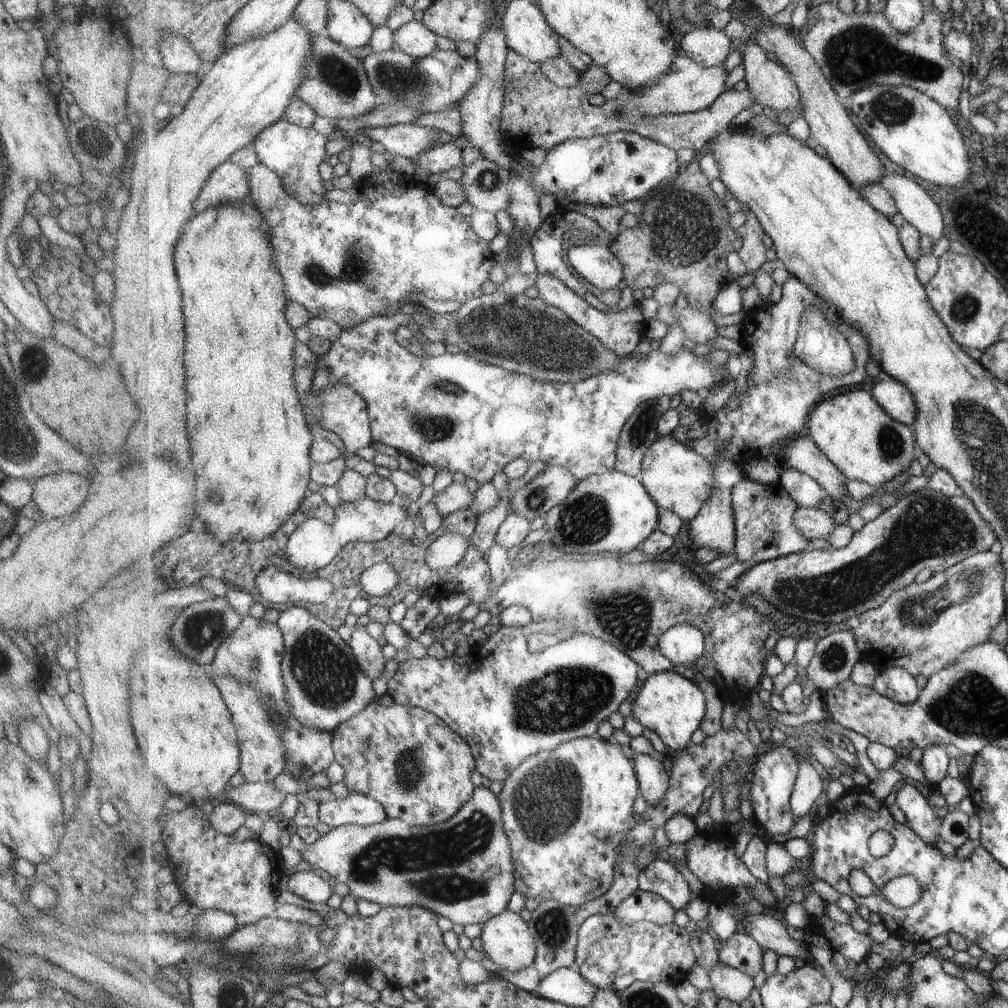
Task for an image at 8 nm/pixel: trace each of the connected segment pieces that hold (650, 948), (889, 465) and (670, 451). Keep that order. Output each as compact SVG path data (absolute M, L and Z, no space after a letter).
M613 913L590 916L579 929L579 940L576 948L576 969L598 989L622 993L635 981L658 983L662 980L674 981L681 984L689 978L692 968L696 965L697 958L691 948L690 927L677 925L658 925L649 921L641 921L626 925Z
M868 388L839 391L811 411L807 431L815 444L836 464L849 480L882 487L909 470L915 462L916 434L909 425L895 420Z
M672 435L657 438L648 448L642 467L642 483L656 500L660 510L670 510L685 522L691 523L697 518L704 504L710 499L716 484L714 464L694 448L691 450L684 443L677 442Z

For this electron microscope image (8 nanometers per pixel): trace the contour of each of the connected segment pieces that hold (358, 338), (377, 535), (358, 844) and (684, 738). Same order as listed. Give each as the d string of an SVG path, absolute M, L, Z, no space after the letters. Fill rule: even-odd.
M399 311L395 315L377 315L369 320L363 321L353 328L342 330L342 335L331 344L331 350L328 354L322 357L317 357L315 369L319 367L328 370L328 378L331 383L339 385L347 385L354 388L367 401L368 411L370 414L370 425L372 428L372 437L375 442L383 443L394 447L399 454L410 456L420 466L431 466L435 472L439 470L447 470L450 474L453 472L462 472L467 478L474 478L478 486L483 486L487 482L491 482L495 478L497 472L501 472L508 466L512 460L525 459L527 462L536 463L544 462L549 465L559 465L572 472L580 481L589 478L591 475L600 475L605 471L612 471L616 468L618 459L618 448L620 446L620 438L624 431L625 424L628 423L629 417L643 404L645 401L657 400L661 396L668 397L673 394L679 394L681 390L693 390L699 394L710 390L713 386L723 384L720 382L726 381L725 368L714 368L703 360L704 356L695 356L689 350L679 351L677 354L668 355L661 350L651 350L647 358L642 360L634 360L632 357L623 357L620 361L620 366L617 369L610 369L599 376L594 376L578 383L545 383L533 382L533 377L529 376L515 376L511 371L498 367L497 365L486 365L484 362L470 357L465 352L461 351L456 355L444 353L436 357L419 356L413 354L405 345L400 343L397 338L397 332L401 326L415 328L414 315L408 315Z
M365 496L356 503L343 501L339 508L334 508L334 516L335 520L331 525L315 517L306 518L305 522L301 522L299 528L293 530L293 534L289 536L288 546L285 549L287 560L300 569L315 573L329 565L347 543L382 541L393 533L403 520L408 520L411 514L396 502L382 503Z
M482 785L475 786L473 798L465 803L461 810L447 822L431 825L428 827L413 827L405 821L399 819L387 819L376 825L349 825L331 829L326 835L323 835L316 843L306 845L306 849L298 851L302 856L302 866L307 866L315 871L323 873L331 880L343 882L350 890L351 895L355 899L367 899L375 901L381 906L420 906L430 908L437 912L438 915L444 916L451 920L454 924L461 924L463 927L467 924L483 924L485 926L494 916L500 915L507 911L507 904L516 891L516 870L515 861L512 859L511 840L508 836L503 822L503 805L498 795L493 794L489 788Z
M675 671L660 672L644 680L643 688L634 695L631 715L646 729L655 732L663 740L664 747L681 752L700 729L708 711L707 702L704 689L692 680Z

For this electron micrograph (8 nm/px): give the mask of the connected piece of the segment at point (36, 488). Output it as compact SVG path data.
M73 473L49 474L33 484L31 501L43 519L74 513L85 500L89 481Z

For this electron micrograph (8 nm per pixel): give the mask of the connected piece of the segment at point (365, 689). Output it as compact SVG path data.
M300 604L280 613L277 624L284 632L282 667L288 701L307 729L333 733L373 702L373 680L360 671L350 643L343 642L337 629Z

